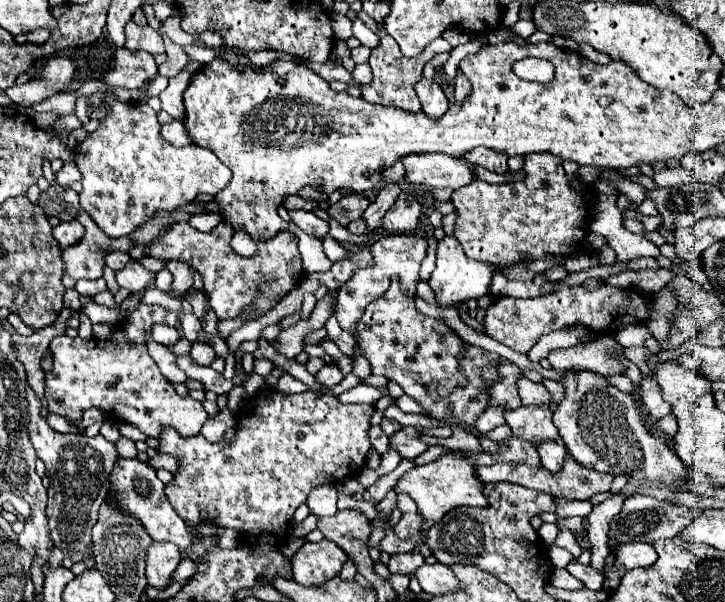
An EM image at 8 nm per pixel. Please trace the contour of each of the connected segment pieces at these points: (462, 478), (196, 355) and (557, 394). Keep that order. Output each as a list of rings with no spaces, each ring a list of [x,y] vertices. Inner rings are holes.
[[[460,454],[442,456],[426,466],[418,466],[404,474],[398,484],[394,486],[396,494],[410,496],[416,506],[418,514],[422,516],[422,530],[428,530],[432,524],[440,522],[446,512],[460,508],[460,506],[486,506],[486,498],[482,494],[482,484],[474,476],[474,466]]]
[[[196,342],[196,344],[192,344],[192,348],[190,348],[190,356],[192,356],[198,364],[202,364],[202,366],[210,366],[210,362],[212,362],[214,356],[216,356],[216,352],[212,350],[212,346],[208,346],[208,344],[204,344],[204,342]]]
[[[544,379],[542,384],[544,384],[547,390],[550,390],[550,395],[554,405],[558,405],[564,400],[564,386],[562,386],[560,382]]]

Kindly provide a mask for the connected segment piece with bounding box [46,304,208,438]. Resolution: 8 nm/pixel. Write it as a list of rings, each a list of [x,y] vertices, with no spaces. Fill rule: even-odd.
[[[140,304],[114,328],[108,340],[82,340],[66,334],[52,340],[54,366],[46,374],[48,410],[68,418],[72,424],[80,424],[84,410],[100,408],[110,420],[130,422],[154,438],[160,436],[160,428],[164,426],[176,428],[180,436],[200,434],[200,428],[208,420],[204,406],[190,396],[178,396],[172,384],[162,380],[162,372],[146,354],[142,342],[142,334],[148,334],[154,324],[162,324],[164,316],[166,308]]]

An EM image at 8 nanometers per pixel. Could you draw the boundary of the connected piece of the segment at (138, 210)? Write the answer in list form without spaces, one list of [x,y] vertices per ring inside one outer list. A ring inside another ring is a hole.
[[[108,100],[112,114],[102,120],[102,126],[92,132],[82,144],[74,148],[74,162],[82,172],[80,204],[98,224],[102,232],[112,238],[128,236],[150,220],[158,210],[176,210],[192,202],[198,194],[218,194],[230,180],[230,170],[208,150],[200,146],[172,146],[160,136],[156,112],[144,102],[116,102]]]

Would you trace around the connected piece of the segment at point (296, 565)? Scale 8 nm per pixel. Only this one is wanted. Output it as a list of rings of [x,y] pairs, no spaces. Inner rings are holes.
[[[322,540],[318,544],[306,542],[290,560],[290,564],[292,564],[292,580],[302,584],[302,586],[320,586],[320,584],[328,582],[330,578],[334,578],[336,574],[340,574],[344,562],[346,562],[346,552],[340,550],[336,544],[332,544],[330,540]]]

